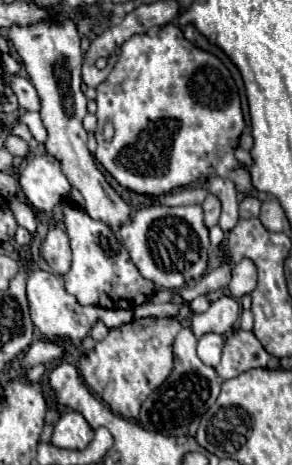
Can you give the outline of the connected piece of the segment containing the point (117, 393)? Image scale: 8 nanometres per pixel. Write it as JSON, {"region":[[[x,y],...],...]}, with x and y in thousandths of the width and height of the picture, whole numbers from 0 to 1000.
{"region":[[[599,682],[455,686],[449,695],[380,708],[325,751],[277,768],[277,806],[291,828],[318,837],[380,875],[380,884],[435,901],[469,901],[503,849],[517,849],[517,841],[586,806],[586,789],[599,785],[592,738],[620,708],[627,699]]]}

